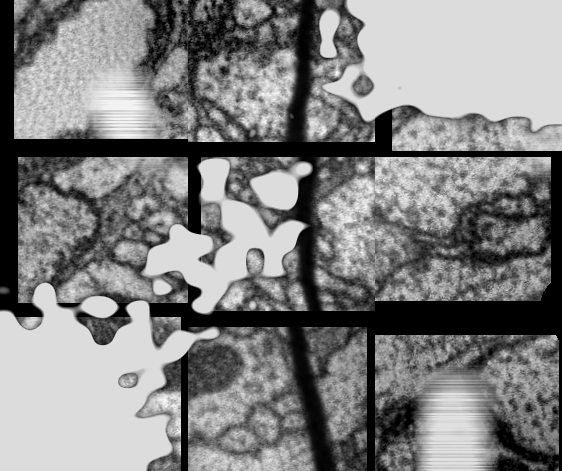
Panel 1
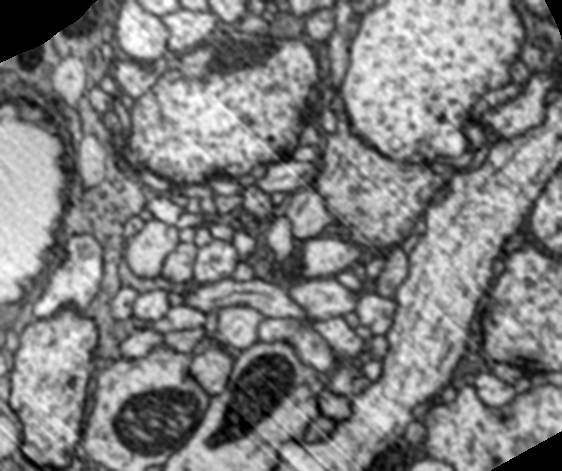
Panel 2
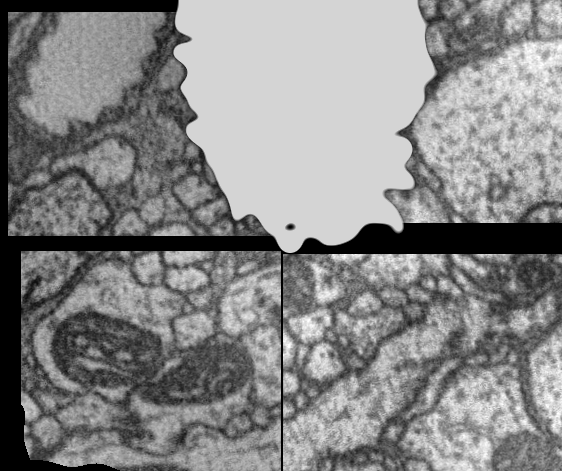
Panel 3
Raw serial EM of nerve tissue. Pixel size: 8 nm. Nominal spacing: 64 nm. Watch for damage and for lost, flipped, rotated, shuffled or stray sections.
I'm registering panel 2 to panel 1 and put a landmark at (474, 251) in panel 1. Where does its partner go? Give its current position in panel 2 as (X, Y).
(487, 154)

